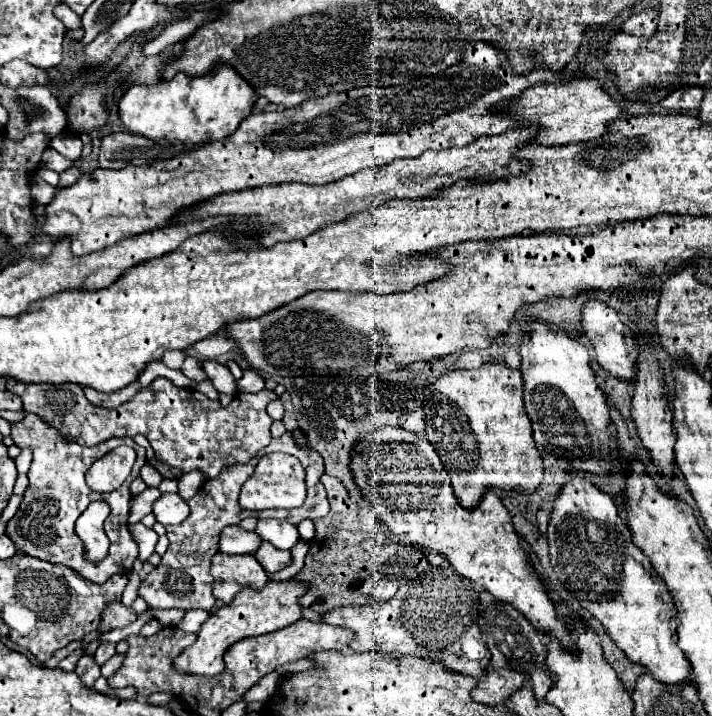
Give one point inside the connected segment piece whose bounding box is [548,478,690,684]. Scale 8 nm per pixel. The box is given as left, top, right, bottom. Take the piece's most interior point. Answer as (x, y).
(591, 550)

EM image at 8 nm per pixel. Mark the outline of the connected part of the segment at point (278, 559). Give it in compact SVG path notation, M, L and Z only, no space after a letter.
M260 544L260 548L254 552L254 558L262 564L266 572L282 570L290 564L290 552L288 550L276 550L270 544Z

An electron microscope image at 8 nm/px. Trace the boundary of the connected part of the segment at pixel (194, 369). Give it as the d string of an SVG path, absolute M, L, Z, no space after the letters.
M190 356L184 360L184 364L182 364L180 372L182 372L184 376L188 376L190 380L194 380L194 382L206 380L206 374L204 374L204 372L202 372L202 368L200 368L200 360L190 358Z

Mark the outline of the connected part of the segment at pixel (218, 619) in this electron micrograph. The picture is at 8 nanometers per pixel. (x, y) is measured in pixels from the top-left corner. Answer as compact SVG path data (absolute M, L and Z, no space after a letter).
M268 582L262 592L256 590L244 590L232 604L222 606L210 618L202 624L200 632L196 634L196 642L188 648L184 648L174 658L174 670L180 674L192 674L192 676L206 676L206 678L218 678L224 674L224 654L226 650L236 644L238 640L244 640L248 636L262 636L266 632L274 632L284 628L286 624L292 624L300 618L302 608L298 606L298 598L304 594L304 584L300 582Z

